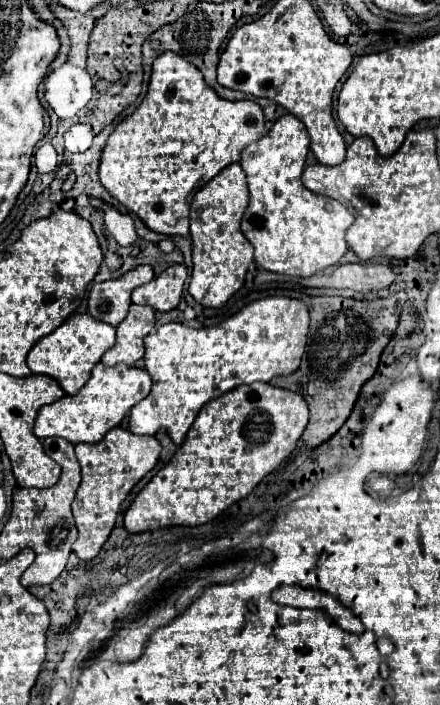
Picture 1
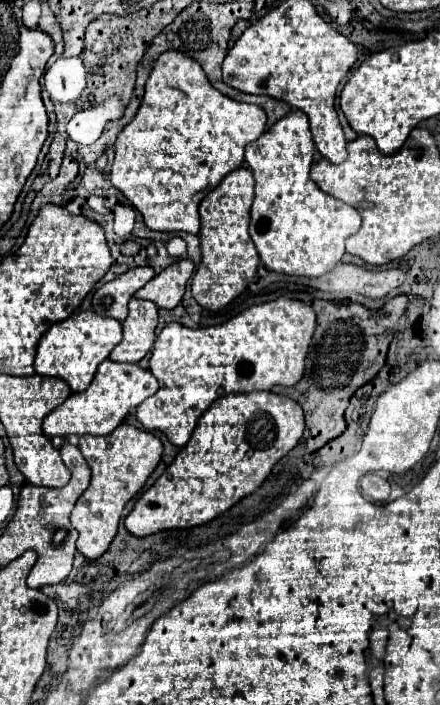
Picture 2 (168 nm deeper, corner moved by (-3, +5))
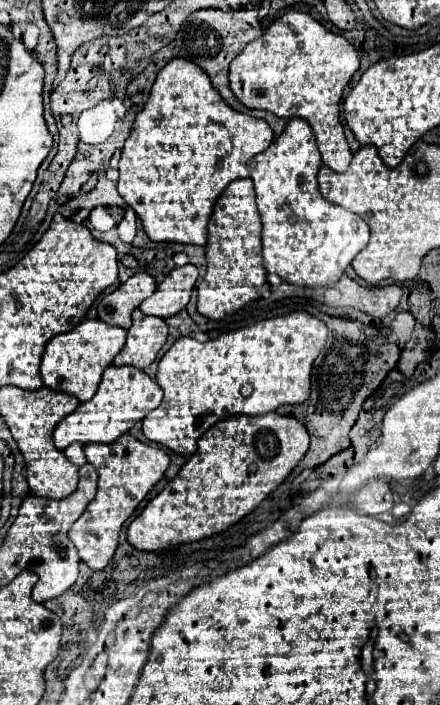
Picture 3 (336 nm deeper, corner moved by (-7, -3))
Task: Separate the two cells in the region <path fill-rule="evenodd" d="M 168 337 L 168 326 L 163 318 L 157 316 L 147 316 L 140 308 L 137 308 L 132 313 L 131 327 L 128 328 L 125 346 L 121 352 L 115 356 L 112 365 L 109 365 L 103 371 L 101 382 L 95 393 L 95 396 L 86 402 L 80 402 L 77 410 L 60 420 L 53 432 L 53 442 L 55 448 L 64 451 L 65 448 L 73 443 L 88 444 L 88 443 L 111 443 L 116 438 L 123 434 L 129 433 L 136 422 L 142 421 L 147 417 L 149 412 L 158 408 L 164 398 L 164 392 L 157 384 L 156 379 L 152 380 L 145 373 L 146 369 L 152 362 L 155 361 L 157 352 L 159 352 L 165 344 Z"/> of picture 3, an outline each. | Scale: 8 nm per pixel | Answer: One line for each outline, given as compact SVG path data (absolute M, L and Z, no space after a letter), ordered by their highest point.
M140 308L135 309L125 346L115 356L112 365L128 365L141 370L146 369L155 361L157 352L162 349L167 337L168 326L165 319L147 316Z
M109 365L103 371L101 382L95 396L86 402L80 402L77 410L60 420L53 432L55 448L64 451L73 443L111 443L123 434L129 433L136 422L142 421L149 412L158 408L164 398L164 392L144 370L135 366Z

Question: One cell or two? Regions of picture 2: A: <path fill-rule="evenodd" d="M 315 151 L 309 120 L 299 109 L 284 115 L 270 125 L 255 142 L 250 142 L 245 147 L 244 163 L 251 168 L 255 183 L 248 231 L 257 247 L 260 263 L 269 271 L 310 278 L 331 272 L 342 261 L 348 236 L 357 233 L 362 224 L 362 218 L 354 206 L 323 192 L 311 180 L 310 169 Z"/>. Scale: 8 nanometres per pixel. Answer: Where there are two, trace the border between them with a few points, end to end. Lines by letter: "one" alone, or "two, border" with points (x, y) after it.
A: one

